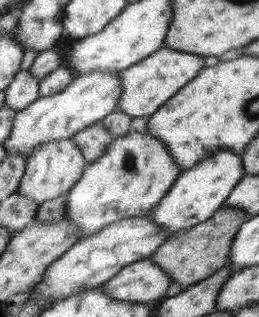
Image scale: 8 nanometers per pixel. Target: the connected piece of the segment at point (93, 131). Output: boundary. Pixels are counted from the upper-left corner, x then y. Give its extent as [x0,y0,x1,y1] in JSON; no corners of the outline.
[71,122,115,163]

